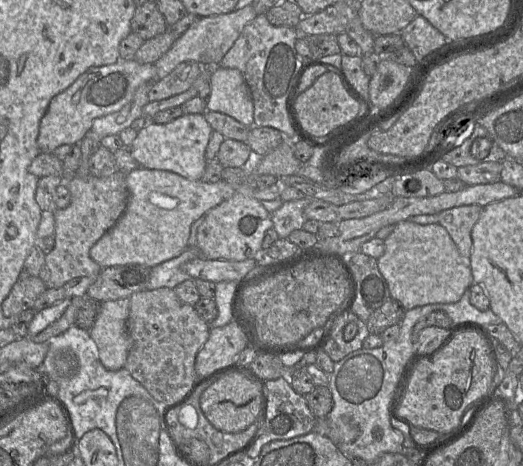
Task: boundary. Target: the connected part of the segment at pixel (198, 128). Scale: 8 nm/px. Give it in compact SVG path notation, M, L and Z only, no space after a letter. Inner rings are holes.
M201 113L184 114L168 123L150 121L137 131L129 148L142 168L166 170L190 180L201 180L207 164L205 150L212 132Z

